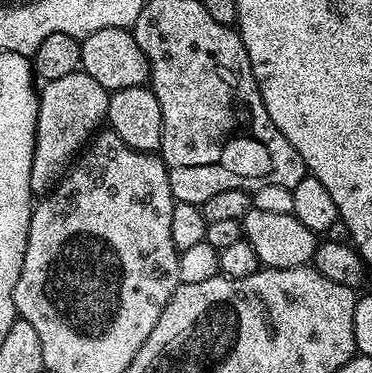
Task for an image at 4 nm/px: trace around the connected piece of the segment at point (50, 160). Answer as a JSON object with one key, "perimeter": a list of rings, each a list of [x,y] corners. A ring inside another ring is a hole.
{"perimeter":[[[82,71],[47,82],[39,90],[38,123],[34,159],[30,167],[30,187],[33,194],[47,195],[59,185],[78,154],[91,142],[108,116],[109,90]]]}

